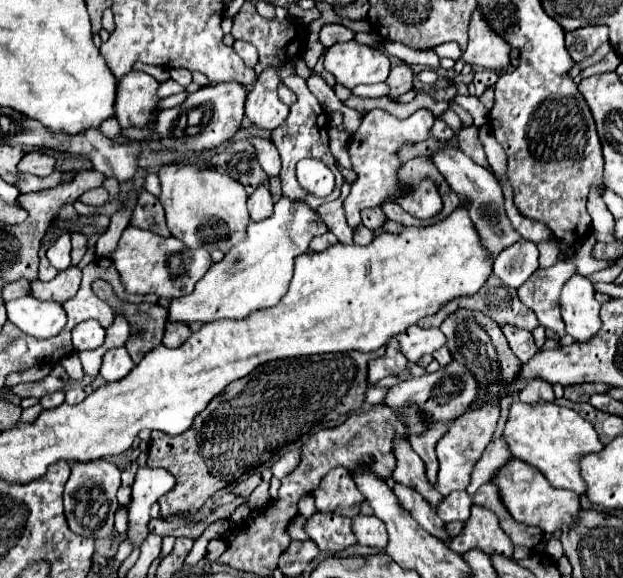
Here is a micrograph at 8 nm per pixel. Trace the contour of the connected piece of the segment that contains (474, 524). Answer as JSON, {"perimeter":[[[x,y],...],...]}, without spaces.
{"perimeter":[[[481,505],[471,507],[471,517],[465,521],[463,531],[451,537],[449,547],[455,553],[465,553],[477,547],[487,555],[491,553],[499,553],[505,557],[513,555],[513,543],[499,527],[495,513],[491,513],[489,509],[483,509]]]}

